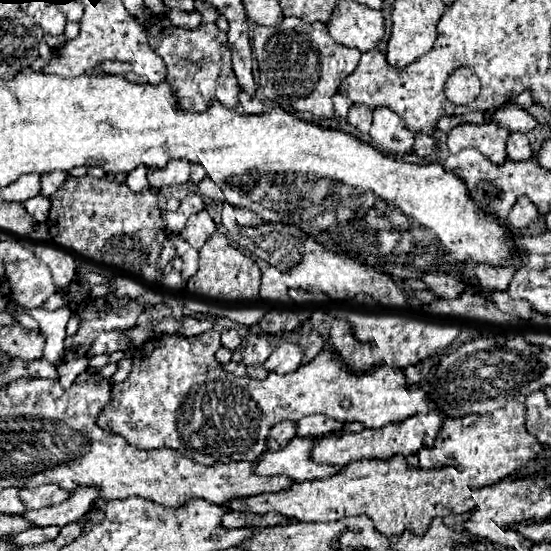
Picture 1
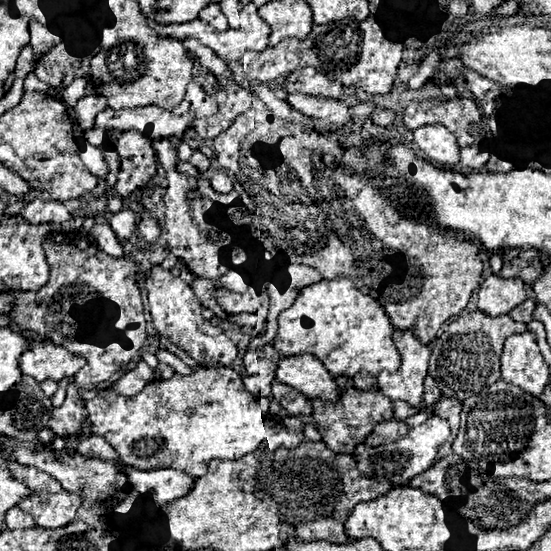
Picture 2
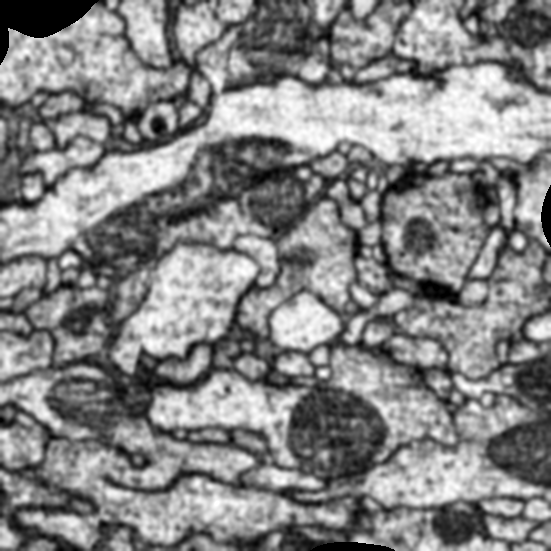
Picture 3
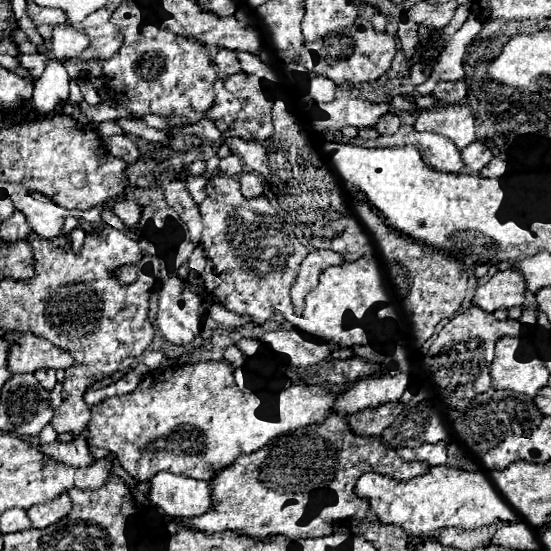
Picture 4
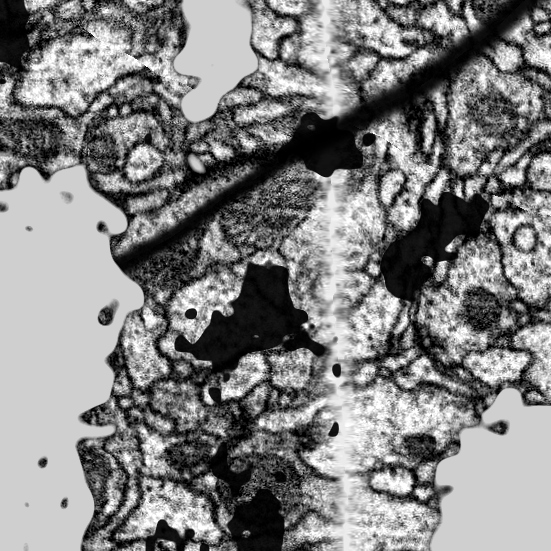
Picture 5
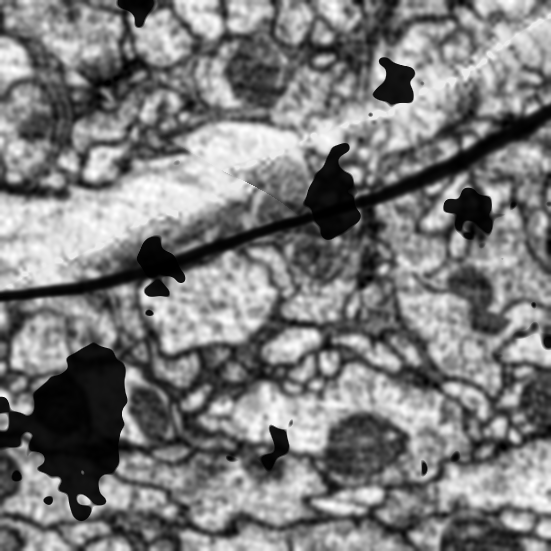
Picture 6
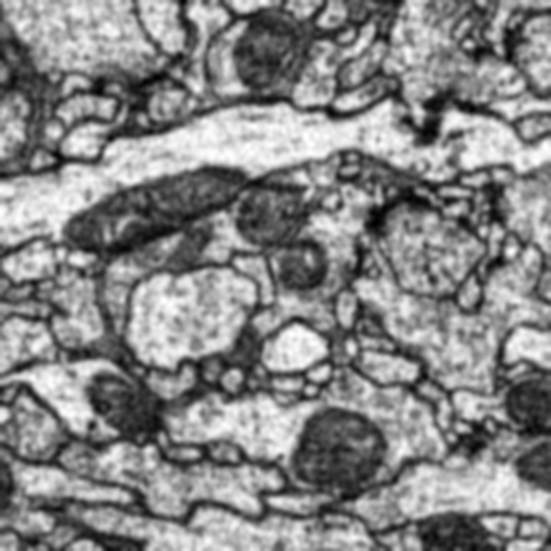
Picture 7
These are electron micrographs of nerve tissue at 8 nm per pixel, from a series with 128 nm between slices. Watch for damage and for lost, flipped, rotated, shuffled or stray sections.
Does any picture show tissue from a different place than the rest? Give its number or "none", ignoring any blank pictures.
none

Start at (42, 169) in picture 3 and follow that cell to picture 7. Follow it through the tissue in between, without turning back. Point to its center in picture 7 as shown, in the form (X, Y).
(85, 142)

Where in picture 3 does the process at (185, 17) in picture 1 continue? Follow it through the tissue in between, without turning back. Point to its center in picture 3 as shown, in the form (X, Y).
(362, 4)

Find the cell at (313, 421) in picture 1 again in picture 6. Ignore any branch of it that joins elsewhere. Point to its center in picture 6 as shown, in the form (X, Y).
(170, 453)

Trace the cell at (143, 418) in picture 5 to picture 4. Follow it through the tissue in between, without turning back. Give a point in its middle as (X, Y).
(373, 422)

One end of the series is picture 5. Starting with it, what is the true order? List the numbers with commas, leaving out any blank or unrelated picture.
5, 2, 4, 6, 7, 3, 1

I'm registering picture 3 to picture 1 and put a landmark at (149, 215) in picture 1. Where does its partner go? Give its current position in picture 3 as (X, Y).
(393, 196)

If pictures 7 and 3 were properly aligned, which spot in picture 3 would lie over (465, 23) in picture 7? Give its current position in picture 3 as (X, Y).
(470, 8)

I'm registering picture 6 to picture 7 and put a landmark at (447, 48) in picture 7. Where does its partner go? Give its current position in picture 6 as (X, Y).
(436, 64)

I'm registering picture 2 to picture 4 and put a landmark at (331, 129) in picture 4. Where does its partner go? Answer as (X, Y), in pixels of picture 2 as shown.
(338, 124)

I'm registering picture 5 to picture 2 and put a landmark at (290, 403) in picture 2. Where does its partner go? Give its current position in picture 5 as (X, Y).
(265, 395)

